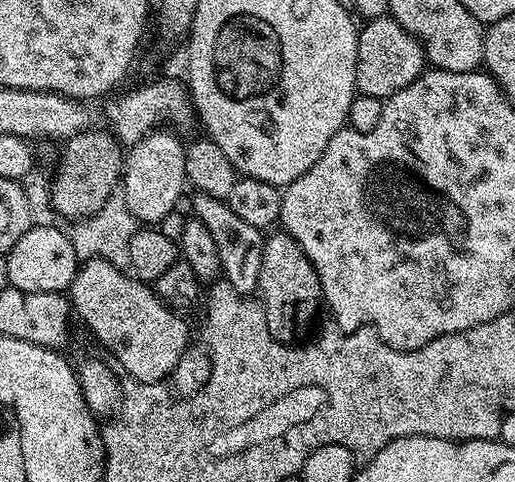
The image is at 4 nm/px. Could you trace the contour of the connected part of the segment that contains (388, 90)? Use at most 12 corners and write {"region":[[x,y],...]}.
{"region":[[378,16],[361,25],[356,89],[385,98],[427,68],[422,43]]}

